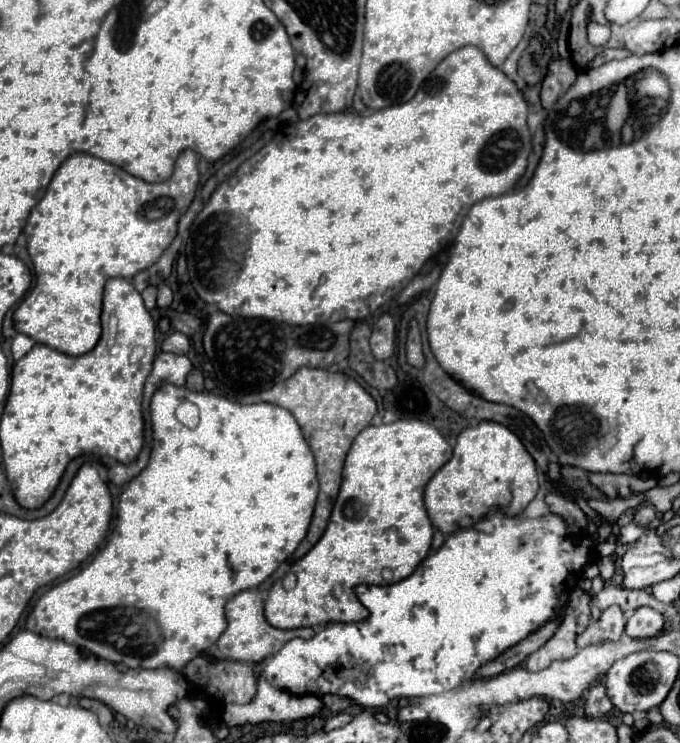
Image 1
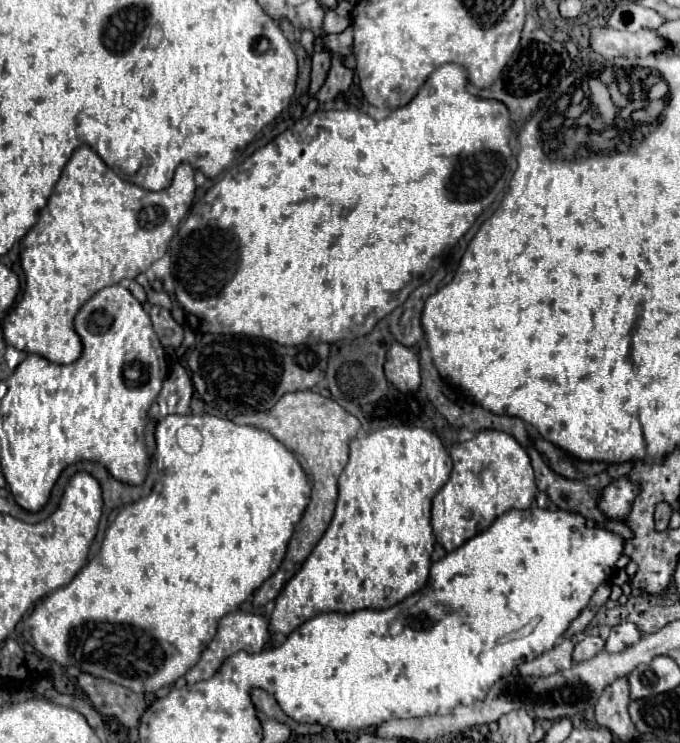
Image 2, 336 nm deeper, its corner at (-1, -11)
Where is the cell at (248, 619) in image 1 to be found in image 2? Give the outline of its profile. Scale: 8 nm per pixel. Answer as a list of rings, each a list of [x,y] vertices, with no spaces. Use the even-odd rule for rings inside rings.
[[[242,611],[228,613],[226,617],[220,619],[218,631],[216,631],[214,639],[208,643],[208,647],[202,651],[200,661],[186,673],[186,681],[192,685],[192,683],[198,683],[198,681],[202,681],[202,679],[210,679],[210,677],[218,671],[220,663],[222,663],[228,655],[234,655],[234,653],[238,653],[238,651],[248,651],[248,653],[262,651],[268,641],[270,641],[270,633],[268,633],[266,619],[264,619],[262,615],[252,615],[252,613],[242,613]]]

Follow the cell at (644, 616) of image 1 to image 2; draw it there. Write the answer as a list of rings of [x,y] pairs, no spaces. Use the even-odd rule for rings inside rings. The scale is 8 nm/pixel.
[[[620,623],[618,627],[612,627],[612,631],[610,631],[610,635],[606,639],[606,651],[618,653],[624,647],[638,643],[638,639],[640,639],[640,631],[636,629],[634,623]]]

